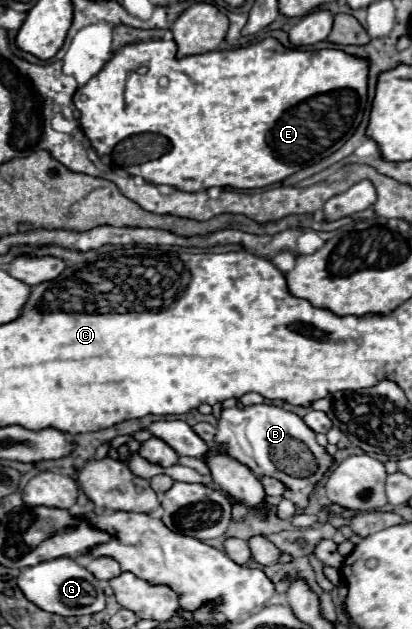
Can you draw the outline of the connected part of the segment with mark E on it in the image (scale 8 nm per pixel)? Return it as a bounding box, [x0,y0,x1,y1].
[73,39,367,193]

